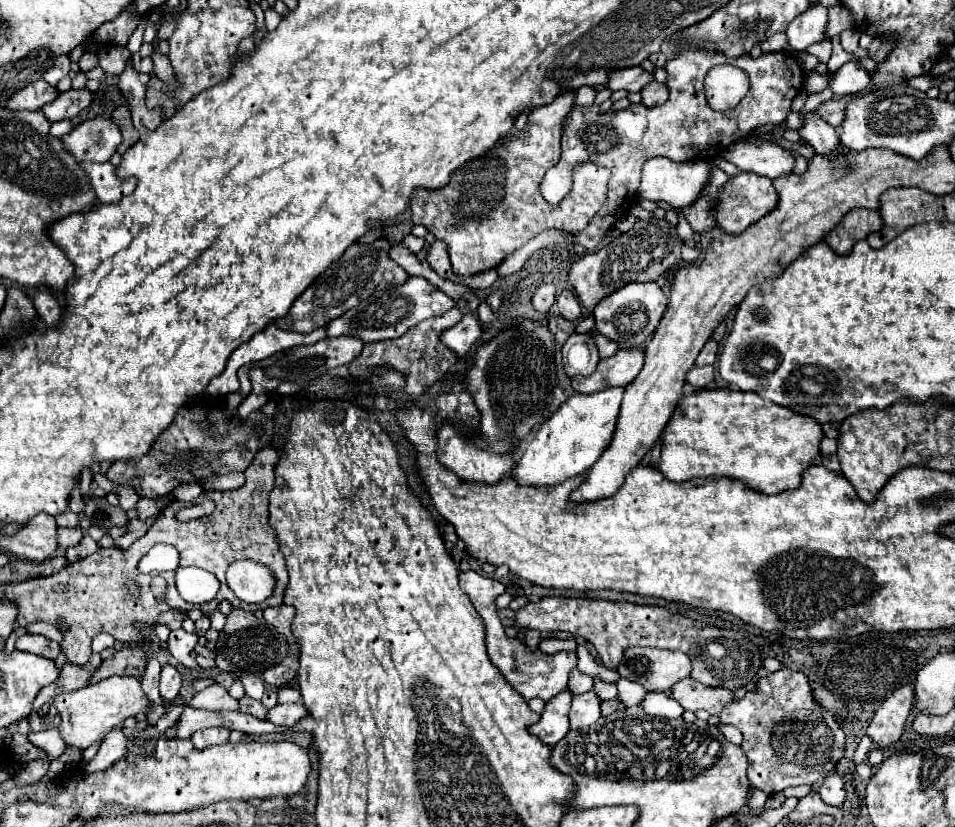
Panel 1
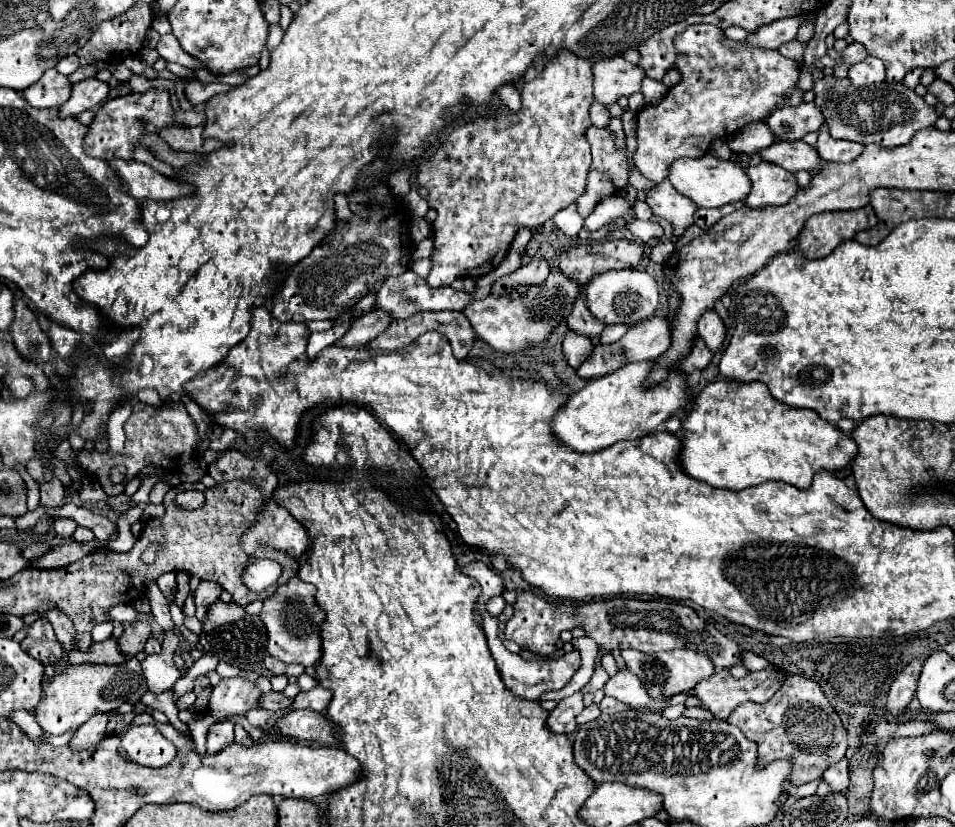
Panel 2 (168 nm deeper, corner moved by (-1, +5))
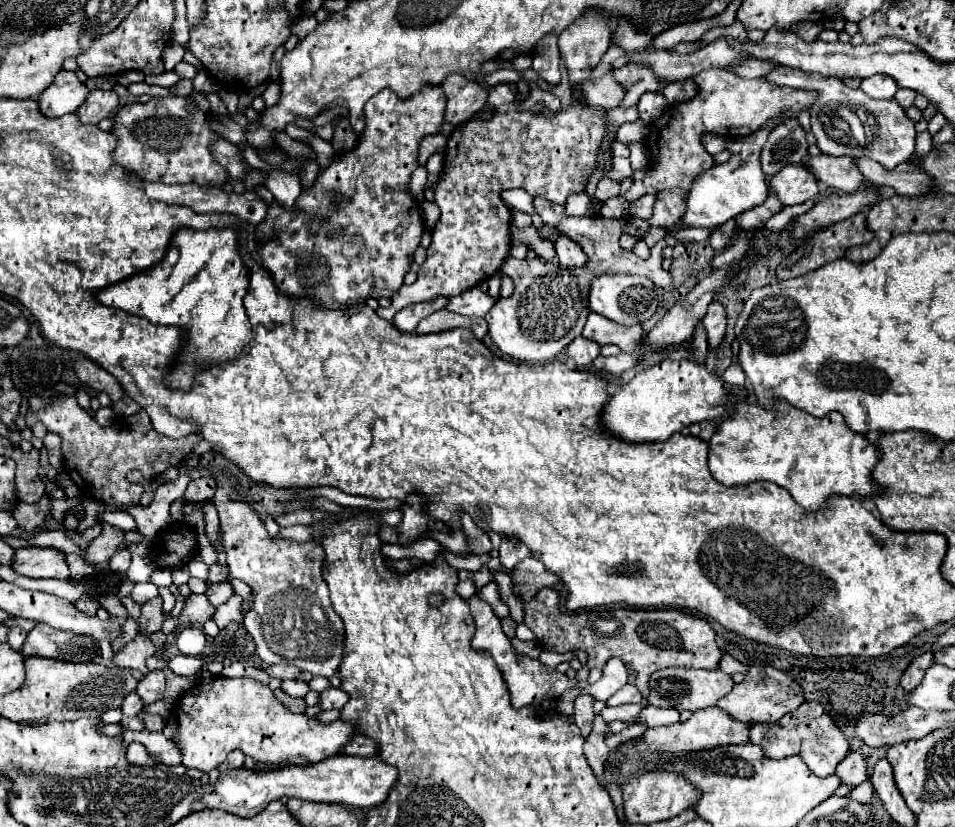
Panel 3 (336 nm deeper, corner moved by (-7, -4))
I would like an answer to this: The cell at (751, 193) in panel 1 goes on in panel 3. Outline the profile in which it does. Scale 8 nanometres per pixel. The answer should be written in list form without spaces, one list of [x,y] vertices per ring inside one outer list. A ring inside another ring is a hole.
[[[797,164],[785,166],[785,170],[779,170],[779,174],[771,176],[769,192],[777,194],[783,206],[793,206],[815,198],[819,194],[819,186],[813,174],[809,174],[801,164]]]

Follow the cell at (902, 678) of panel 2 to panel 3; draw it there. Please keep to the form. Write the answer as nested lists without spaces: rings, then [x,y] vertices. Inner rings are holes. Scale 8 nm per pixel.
[[[925,652],[925,654],[917,656],[917,658],[909,664],[909,668],[905,670],[905,674],[903,674],[903,678],[901,678],[901,688],[903,688],[905,692],[913,692],[913,690],[921,684],[923,676],[925,676],[925,670],[927,670],[931,664],[933,664],[933,654],[931,654],[931,652]]]

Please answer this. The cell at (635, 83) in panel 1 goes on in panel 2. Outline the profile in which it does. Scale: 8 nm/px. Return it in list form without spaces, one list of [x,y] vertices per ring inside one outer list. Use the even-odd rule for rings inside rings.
[[[609,57],[607,61],[595,61],[593,65],[593,87],[595,99],[609,107],[619,97],[631,97],[639,91],[645,73],[639,65],[625,61],[623,57]]]

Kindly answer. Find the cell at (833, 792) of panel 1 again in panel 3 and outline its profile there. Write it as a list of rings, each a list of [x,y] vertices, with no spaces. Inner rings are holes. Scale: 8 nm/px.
[[[849,752],[847,758],[843,762],[839,762],[837,770],[835,770],[835,776],[841,780],[841,784],[845,786],[859,786],[861,782],[867,780],[867,774],[865,774],[865,760],[859,752]]]

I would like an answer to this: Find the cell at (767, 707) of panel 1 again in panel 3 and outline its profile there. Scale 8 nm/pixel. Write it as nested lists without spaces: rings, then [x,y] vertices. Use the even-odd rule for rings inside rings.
[[[811,700],[803,702],[797,710],[787,712],[781,720],[771,724],[751,724],[749,726],[749,742],[761,746],[765,758],[789,758],[789,756],[801,756],[803,762],[809,766],[809,770],[815,776],[827,778],[833,776],[835,766],[849,754],[849,740],[821,706],[821,702]]]

